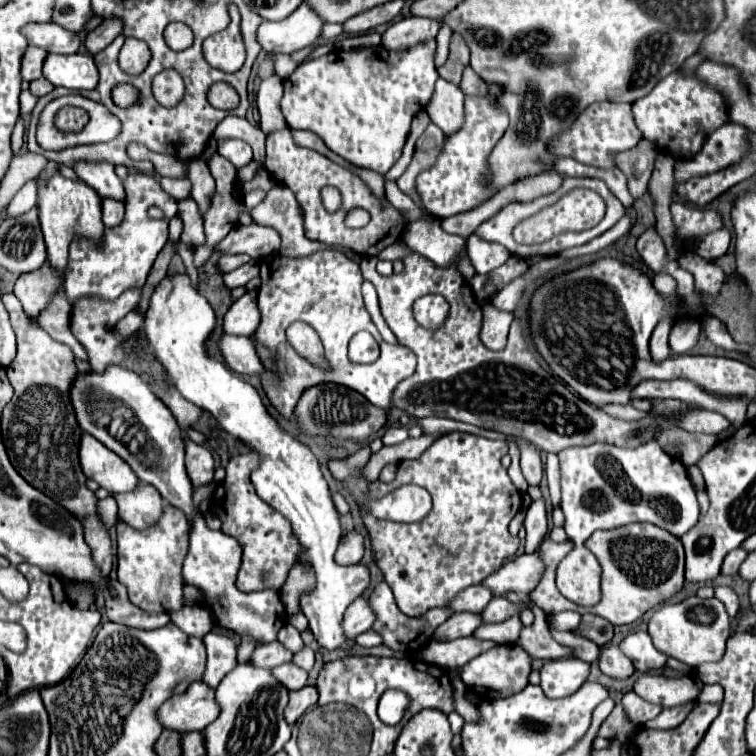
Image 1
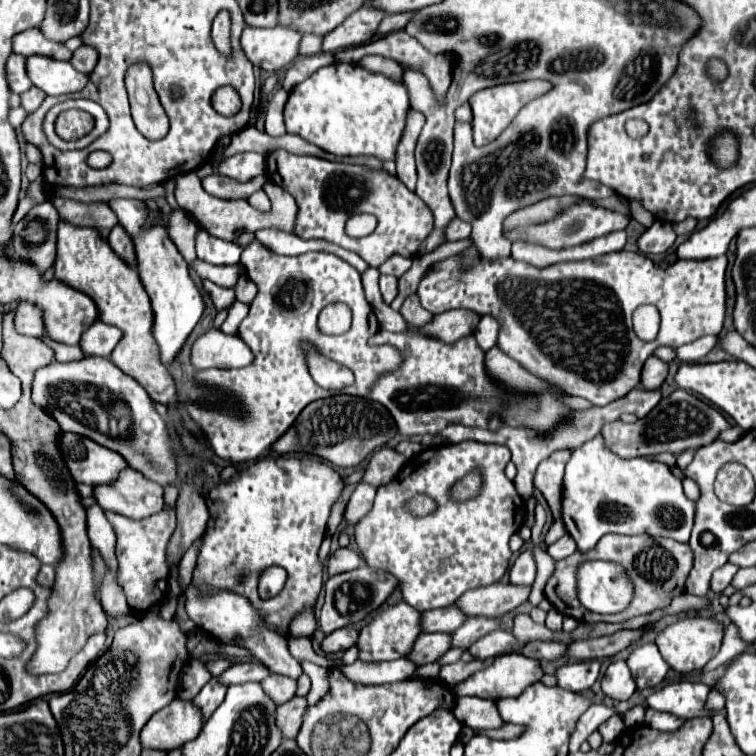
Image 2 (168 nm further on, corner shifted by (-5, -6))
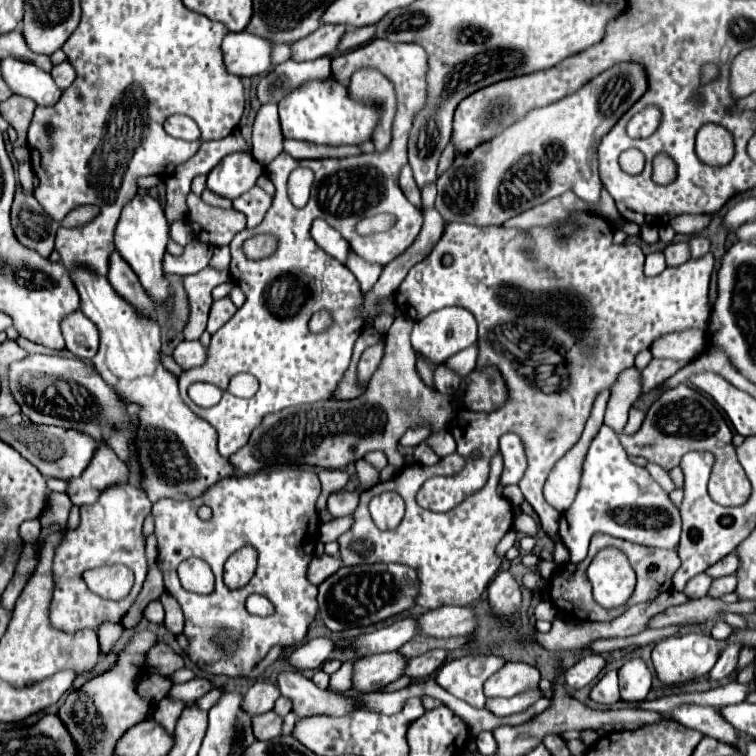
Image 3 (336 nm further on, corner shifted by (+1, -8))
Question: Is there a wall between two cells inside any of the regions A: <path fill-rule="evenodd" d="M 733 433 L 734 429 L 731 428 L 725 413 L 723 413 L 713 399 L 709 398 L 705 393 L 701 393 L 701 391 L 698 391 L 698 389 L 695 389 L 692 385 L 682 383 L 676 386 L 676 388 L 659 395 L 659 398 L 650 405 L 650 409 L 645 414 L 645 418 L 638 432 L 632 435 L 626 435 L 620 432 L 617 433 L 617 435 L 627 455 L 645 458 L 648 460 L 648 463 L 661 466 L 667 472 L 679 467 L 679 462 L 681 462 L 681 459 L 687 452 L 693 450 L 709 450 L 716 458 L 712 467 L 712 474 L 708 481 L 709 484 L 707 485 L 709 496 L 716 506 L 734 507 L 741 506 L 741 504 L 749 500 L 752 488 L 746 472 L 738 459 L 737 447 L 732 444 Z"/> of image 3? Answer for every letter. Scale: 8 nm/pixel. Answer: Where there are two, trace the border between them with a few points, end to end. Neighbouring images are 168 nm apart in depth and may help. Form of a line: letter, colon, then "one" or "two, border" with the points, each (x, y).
A: one

